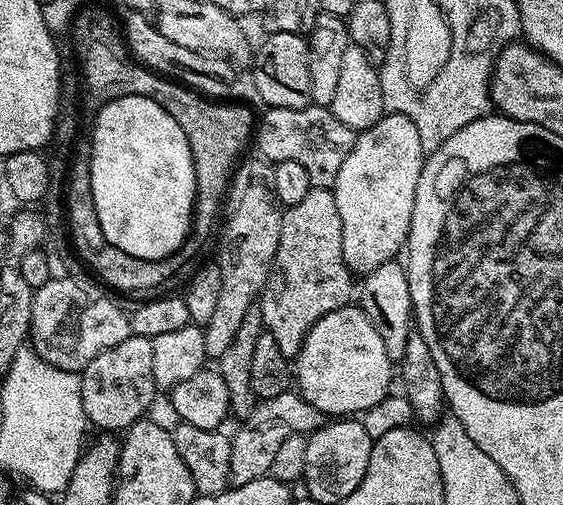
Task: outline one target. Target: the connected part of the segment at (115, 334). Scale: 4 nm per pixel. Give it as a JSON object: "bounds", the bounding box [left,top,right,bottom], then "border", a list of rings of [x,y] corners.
{"bounds":[30,275,132,373],"border":[[[56,275],[33,292],[30,348],[46,359],[46,363],[62,371],[80,373],[90,359],[102,355],[102,351],[110,351],[110,347],[118,347],[122,339],[132,336],[126,309],[124,313],[123,307],[96,285],[76,277]]]}

